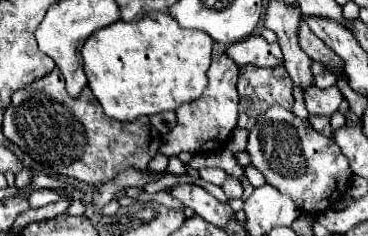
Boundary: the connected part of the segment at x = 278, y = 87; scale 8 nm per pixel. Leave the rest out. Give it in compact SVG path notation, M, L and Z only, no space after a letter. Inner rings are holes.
M242 66L238 74L238 94L240 94L240 118L238 128L252 130L254 122L270 110L270 106L282 106L292 110L294 106L294 84L286 74L284 66L256 68Z

